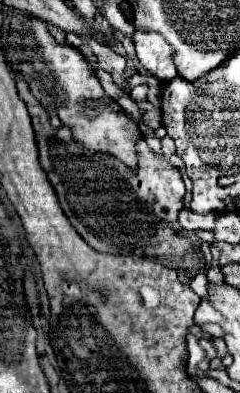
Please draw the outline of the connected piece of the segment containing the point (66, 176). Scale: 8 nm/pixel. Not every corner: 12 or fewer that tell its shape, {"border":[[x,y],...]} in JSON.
{"border":[[16,75],[40,165],[92,249],[198,257],[174,229],[176,167],[136,141],[136,169],[54,129]]}

